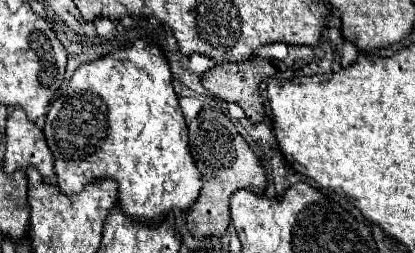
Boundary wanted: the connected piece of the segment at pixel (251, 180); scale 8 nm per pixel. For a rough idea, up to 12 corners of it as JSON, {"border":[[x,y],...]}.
{"border":[[218,108],[188,122],[202,190],[188,230],[222,236],[228,198],[266,190],[260,158]]}

